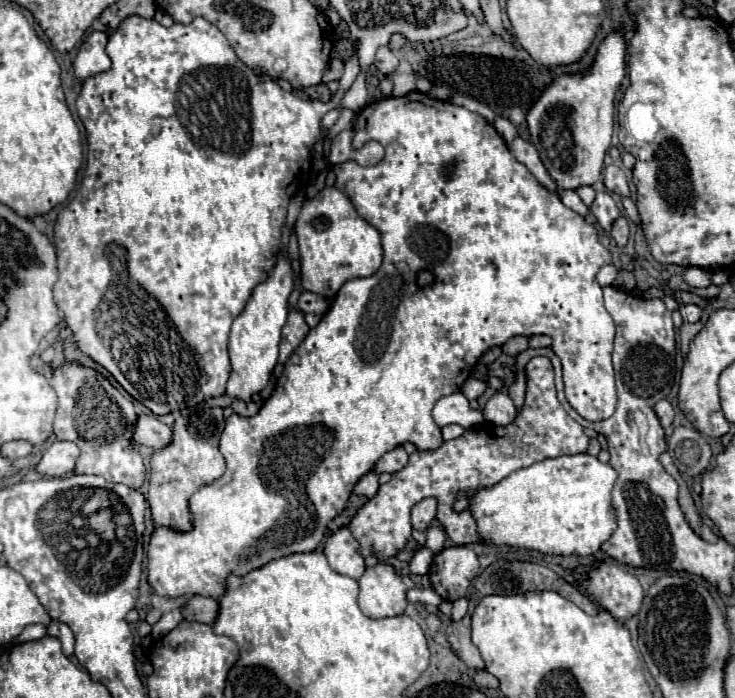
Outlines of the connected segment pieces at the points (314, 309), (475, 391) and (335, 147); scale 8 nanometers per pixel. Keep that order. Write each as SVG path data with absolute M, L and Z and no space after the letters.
M302 290L302 292L300 292L300 298L298 298L298 302L296 302L296 308L298 308L302 314L312 312L312 314L316 314L316 316L324 316L324 312L328 310L328 302L326 302L322 296L318 296L318 294L312 294L312 292Z
M468 378L464 384L462 384L462 392L468 400L476 400L482 392L486 390L486 382L482 380L476 380L476 378Z
M344 130L330 142L330 156L328 156L330 164L342 164L350 160L352 136L354 136L354 130Z

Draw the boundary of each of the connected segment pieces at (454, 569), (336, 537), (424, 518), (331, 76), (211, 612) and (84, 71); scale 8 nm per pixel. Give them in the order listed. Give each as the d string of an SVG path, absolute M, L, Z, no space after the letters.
M450 546L440 550L428 572L430 584L442 600L454 602L466 596L472 578L479 574L478 556L468 546Z
M344 526L326 540L324 554L334 572L358 580L366 570L364 558L362 554L358 554L358 548L360 548L360 542L352 536L350 528Z
M426 498L422 502L418 502L412 508L412 528L418 532L426 532L432 524L436 516L436 500L434 498Z
M332 60L330 66L328 66L328 70L322 76L322 82L326 84L330 80L338 80L342 76L342 72L344 72L344 62L342 60Z
M192 596L186 600L182 608L184 620L202 624L212 624L216 620L216 612L218 612L218 600L206 596Z
M92 32L86 38L86 42L80 46L74 60L74 72L80 80L106 72L110 68L106 44L108 44L108 36L104 32Z

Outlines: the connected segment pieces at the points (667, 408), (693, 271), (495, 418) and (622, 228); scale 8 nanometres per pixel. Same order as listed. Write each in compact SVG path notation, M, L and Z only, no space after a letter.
M660 400L660 402L656 404L656 414L658 414L660 424L662 424L664 428L668 428L668 426L674 422L674 408L672 408L672 404L670 404L668 400Z
M687 267L683 274L684 281L691 287L706 287L711 283L711 273L698 267Z
M496 392L494 396L490 396L490 400L486 402L482 412L484 412L484 418L488 422L492 422L494 426L506 426L514 420L516 406L514 406L514 402L510 400L508 394Z
M620 216L614 224L612 224L612 230L610 230L612 238L616 240L618 246L624 246L628 242L628 220L624 216Z

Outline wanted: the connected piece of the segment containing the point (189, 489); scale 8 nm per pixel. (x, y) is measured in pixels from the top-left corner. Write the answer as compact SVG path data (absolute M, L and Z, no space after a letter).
M218 406L184 414L174 422L172 442L166 448L156 450L150 458L148 502L150 502L154 524L170 526L176 530L190 530L192 516L188 510L188 498L198 488L218 480L226 468L224 456L218 450L224 424L226 424L224 410Z

